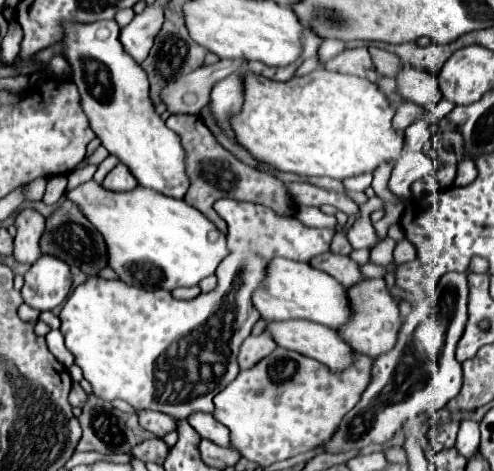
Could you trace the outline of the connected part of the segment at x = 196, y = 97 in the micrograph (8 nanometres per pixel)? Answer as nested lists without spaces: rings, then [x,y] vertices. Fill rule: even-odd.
[[[220,59],[214,65],[200,67],[190,75],[184,75],[184,79],[172,81],[162,93],[162,101],[168,105],[170,113],[198,115],[200,109],[208,103],[212,87],[226,75],[244,69],[244,65],[244,59]]]

